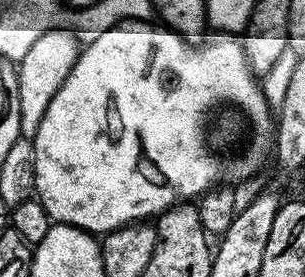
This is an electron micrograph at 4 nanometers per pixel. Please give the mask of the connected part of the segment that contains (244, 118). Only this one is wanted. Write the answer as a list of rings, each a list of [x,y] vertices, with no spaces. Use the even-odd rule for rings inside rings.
[[[131,19],[126,23],[120,23],[111,26],[111,28],[101,31],[100,33],[94,34],[90,38],[91,41],[82,46],[79,51],[79,57],[76,60],[76,65],[71,71],[69,71],[68,78],[61,83],[60,90],[54,95],[52,101],[49,103],[48,110],[45,111],[44,117],[41,119],[40,126],[37,127],[36,135],[33,140],[35,144],[35,189],[34,196],[42,203],[45,207],[45,211],[51,217],[52,222],[61,225],[72,225],[78,229],[84,229],[86,233],[92,235],[106,235],[112,233],[113,230],[119,229],[122,225],[134,225],[136,223],[146,222],[148,219],[158,218],[160,213],[164,213],[167,209],[170,209],[172,205],[182,202],[184,199],[198,199],[207,192],[208,189],[218,186],[220,183],[240,183],[252,180],[256,176],[255,173],[255,157],[263,157],[272,152],[273,149],[273,113],[269,108],[266,101],[266,97],[263,94],[262,84],[257,80],[254,73],[252,73],[250,67],[247,66],[247,60],[245,59],[245,51],[243,50],[243,42],[238,36],[231,35],[226,39],[219,39],[223,41],[211,41],[208,45],[195,45],[199,43],[192,43],[186,37],[180,37],[178,33],[171,32],[166,27],[160,27],[158,24],[146,25],[148,22],[143,19]],[[227,105],[227,157],[218,157],[215,152],[218,151],[219,145],[215,140],[222,135],[223,129],[219,125],[215,125],[215,121],[211,117],[219,117],[223,113],[223,108]]]

